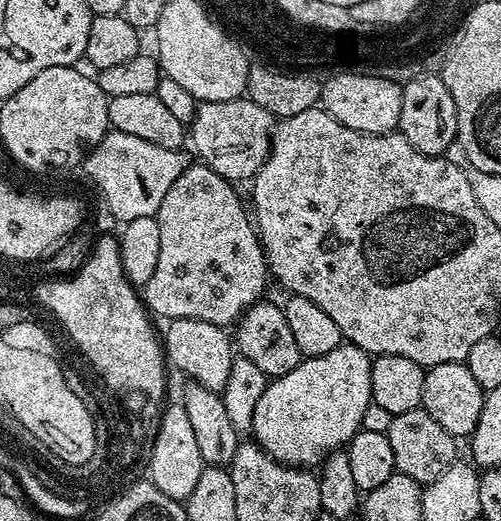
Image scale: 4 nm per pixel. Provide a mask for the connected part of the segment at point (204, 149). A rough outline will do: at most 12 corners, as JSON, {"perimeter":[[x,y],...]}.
{"perimeter":[[249,98],[202,102],[193,155],[231,182],[270,156],[273,114]]}

